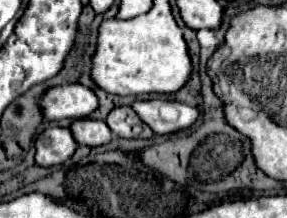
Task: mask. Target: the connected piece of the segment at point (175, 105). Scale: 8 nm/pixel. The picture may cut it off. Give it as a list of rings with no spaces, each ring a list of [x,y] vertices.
[[[149,99],[149,101],[135,101],[133,111],[141,117],[145,125],[153,129],[157,135],[169,135],[173,131],[185,129],[195,123],[199,111],[171,99]]]

